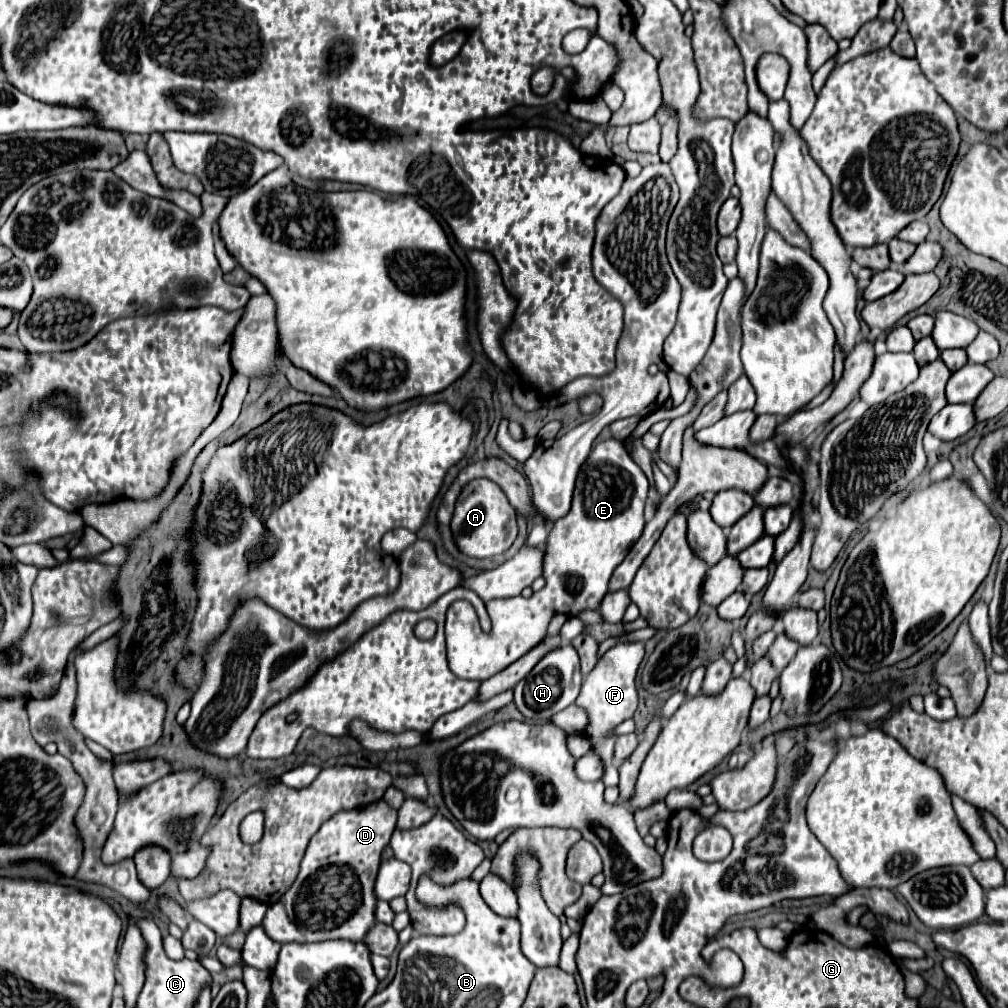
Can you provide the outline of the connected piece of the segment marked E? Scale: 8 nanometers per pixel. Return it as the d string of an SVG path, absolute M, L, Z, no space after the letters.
M619 440L599 442L579 470L569 514L559 518L549 534L543 564L545 588L533 592L529 598L490 600L486 605L493 622L489 636L481 632L478 616L468 601L457 600L449 606L445 638L447 660L453 674L465 680L487 680L539 644L555 612L575 616L585 608L597 608L607 594L607 582L613 570L643 532L647 492L649 480L629 458L623 444Z

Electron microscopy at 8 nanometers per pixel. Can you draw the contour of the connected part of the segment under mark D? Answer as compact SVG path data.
M377 800L365 808L345 810L329 818L321 830L311 838L305 858L301 862L301 872L293 886L281 896L279 902L271 904L265 918L263 928L267 936L275 942L321 942L321 940L363 940L367 930L375 924L375 878L381 864L381 852L389 844L389 838L395 830L397 810L387 806L385 800Z

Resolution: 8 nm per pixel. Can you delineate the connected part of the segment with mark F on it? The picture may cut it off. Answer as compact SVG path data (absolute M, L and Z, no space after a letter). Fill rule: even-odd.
M631 642L631 644L617 644L611 650L607 650L597 666L593 668L593 672L585 678L579 698L575 700L575 706L583 708L587 712L589 724L583 730L583 736L587 738L587 742L591 744L591 750L601 758L603 766L605 766L605 774L601 778L601 782L605 786L617 786L619 784L619 772L613 766L613 748L617 742L617 734L613 734L613 730L627 718L633 716L633 712L637 710L637 702L639 702L639 694L637 694L637 670L639 664L643 660L643 644L641 642Z

